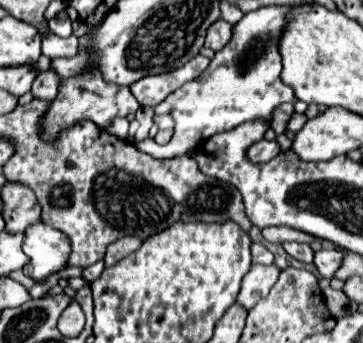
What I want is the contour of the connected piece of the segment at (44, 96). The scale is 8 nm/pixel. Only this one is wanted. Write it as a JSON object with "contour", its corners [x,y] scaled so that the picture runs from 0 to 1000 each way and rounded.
{"contour":[[[143,204],[110,210],[105,227],[94,227],[88,239],[88,280],[99,292],[149,292],[160,274],[160,251],[165,251],[165,222],[154,222]]]}

